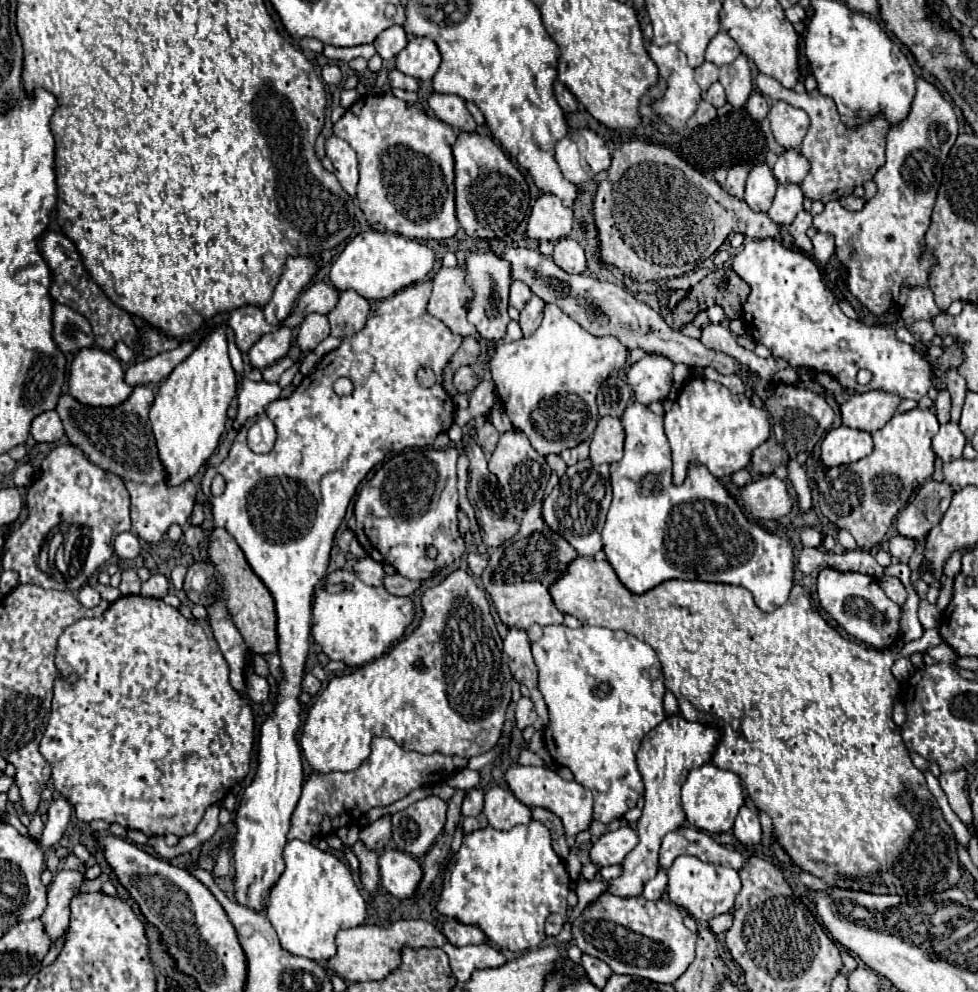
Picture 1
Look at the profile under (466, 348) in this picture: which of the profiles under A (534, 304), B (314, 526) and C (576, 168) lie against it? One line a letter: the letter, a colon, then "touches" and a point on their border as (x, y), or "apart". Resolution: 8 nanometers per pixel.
A: apart
B: touches (445, 367)
C: apart

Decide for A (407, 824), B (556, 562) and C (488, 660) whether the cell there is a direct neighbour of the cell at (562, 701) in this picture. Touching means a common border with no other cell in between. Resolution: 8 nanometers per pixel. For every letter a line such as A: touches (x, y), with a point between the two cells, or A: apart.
A: apart
B: touches (552, 624)
C: apart

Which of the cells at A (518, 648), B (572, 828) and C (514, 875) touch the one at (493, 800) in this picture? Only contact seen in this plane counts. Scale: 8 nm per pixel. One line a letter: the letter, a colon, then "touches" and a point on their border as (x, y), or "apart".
A: apart
B: touches (517, 798)
C: touches (510, 828)

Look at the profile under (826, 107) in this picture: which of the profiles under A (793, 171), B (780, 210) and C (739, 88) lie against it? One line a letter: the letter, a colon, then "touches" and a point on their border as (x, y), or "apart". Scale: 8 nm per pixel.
A: touches (809, 164)
B: touches (801, 190)
C: touches (752, 81)

